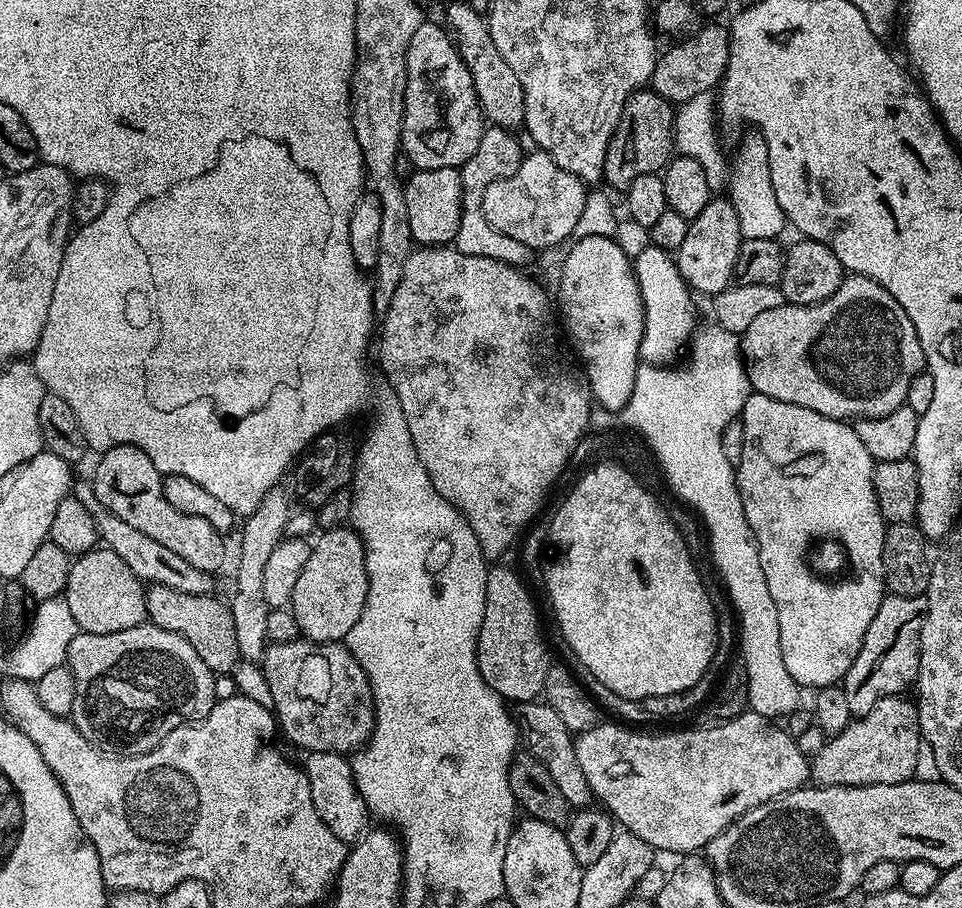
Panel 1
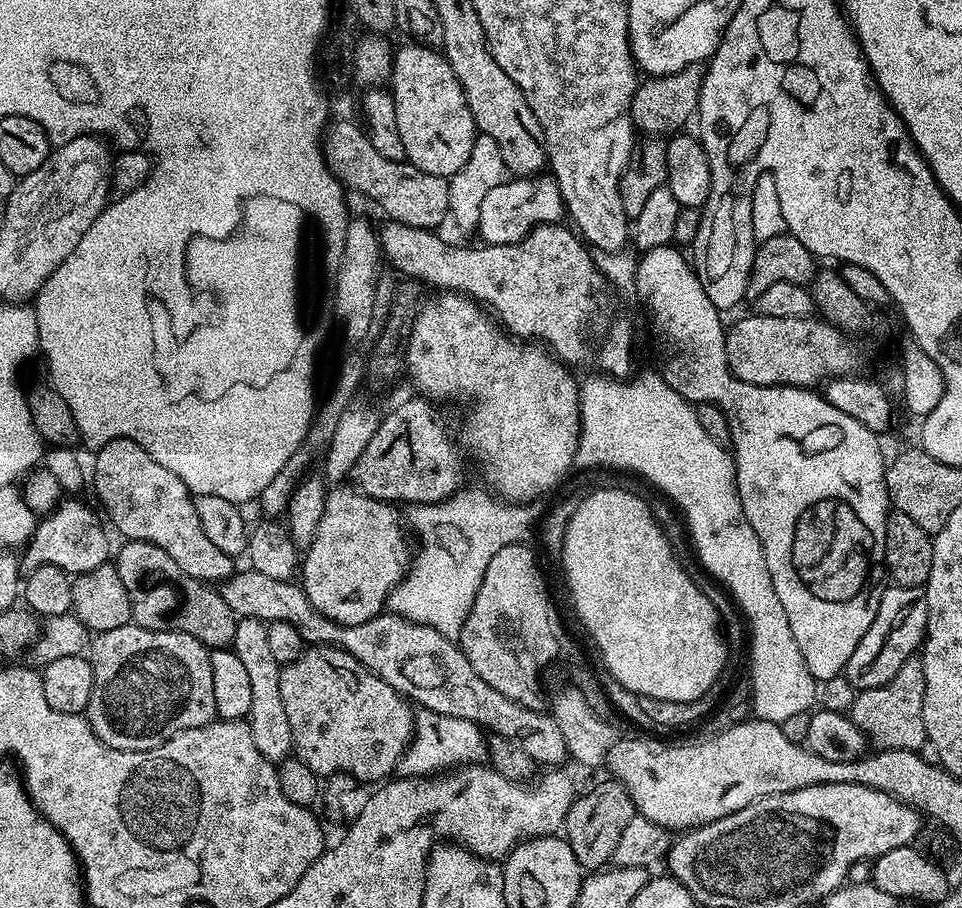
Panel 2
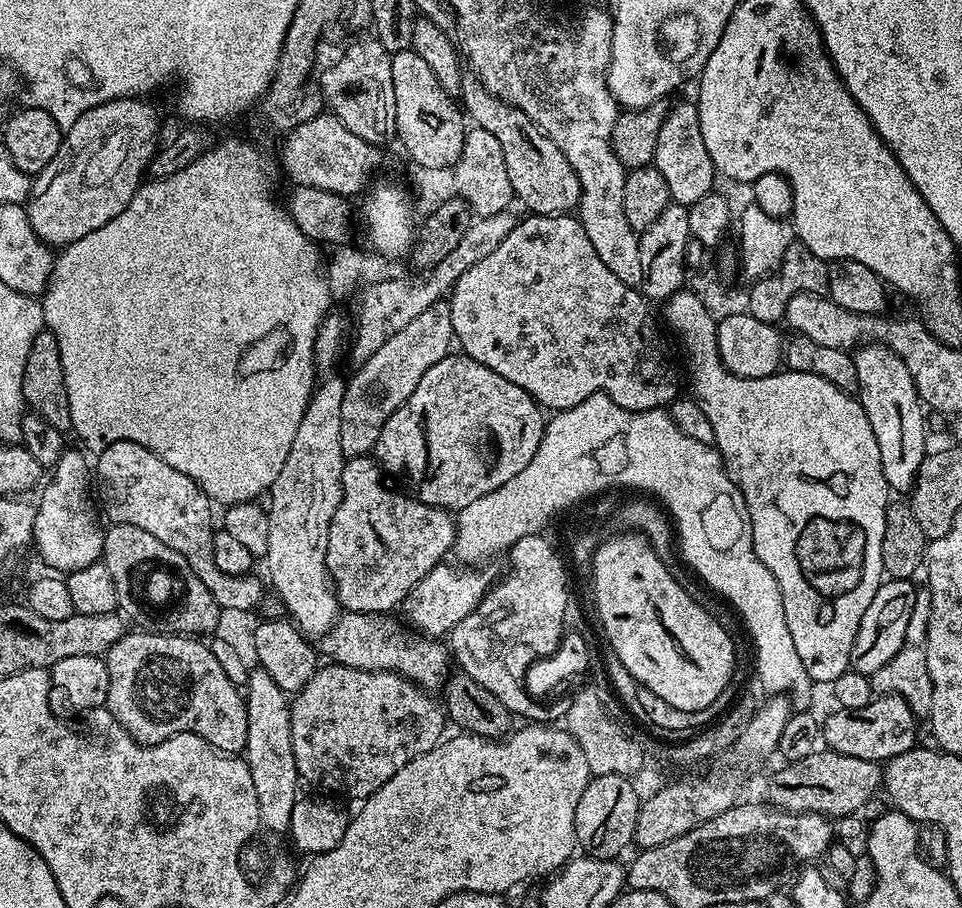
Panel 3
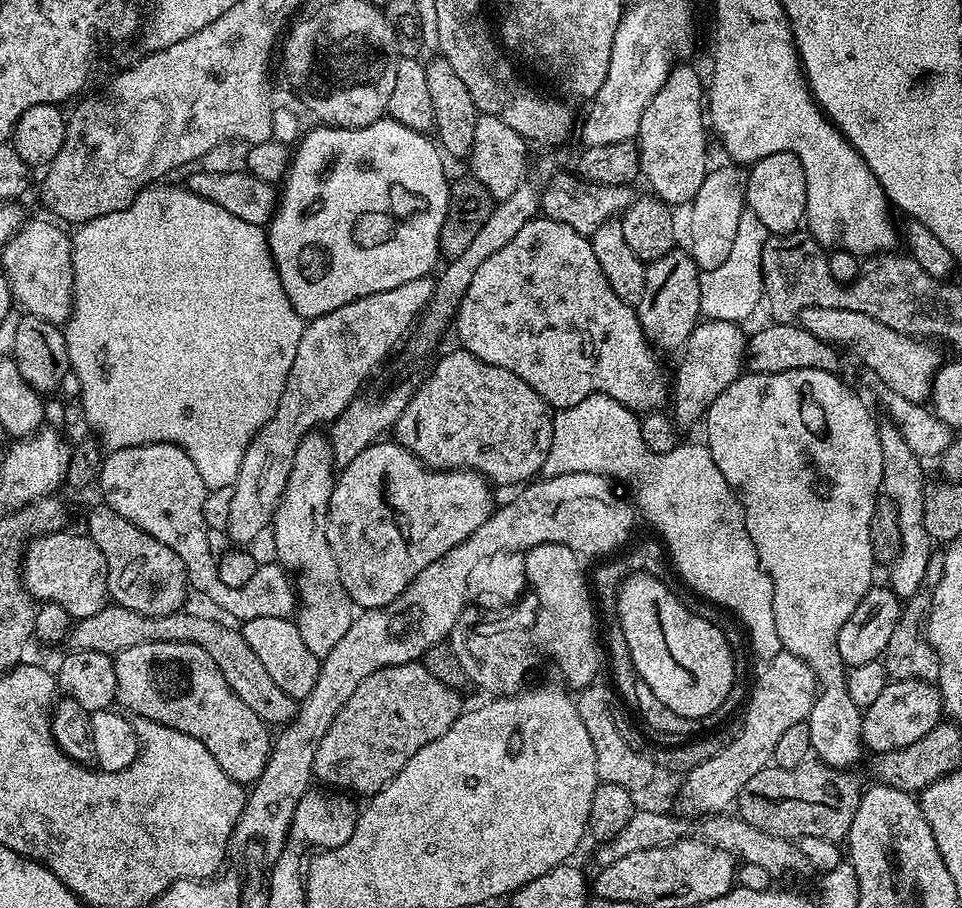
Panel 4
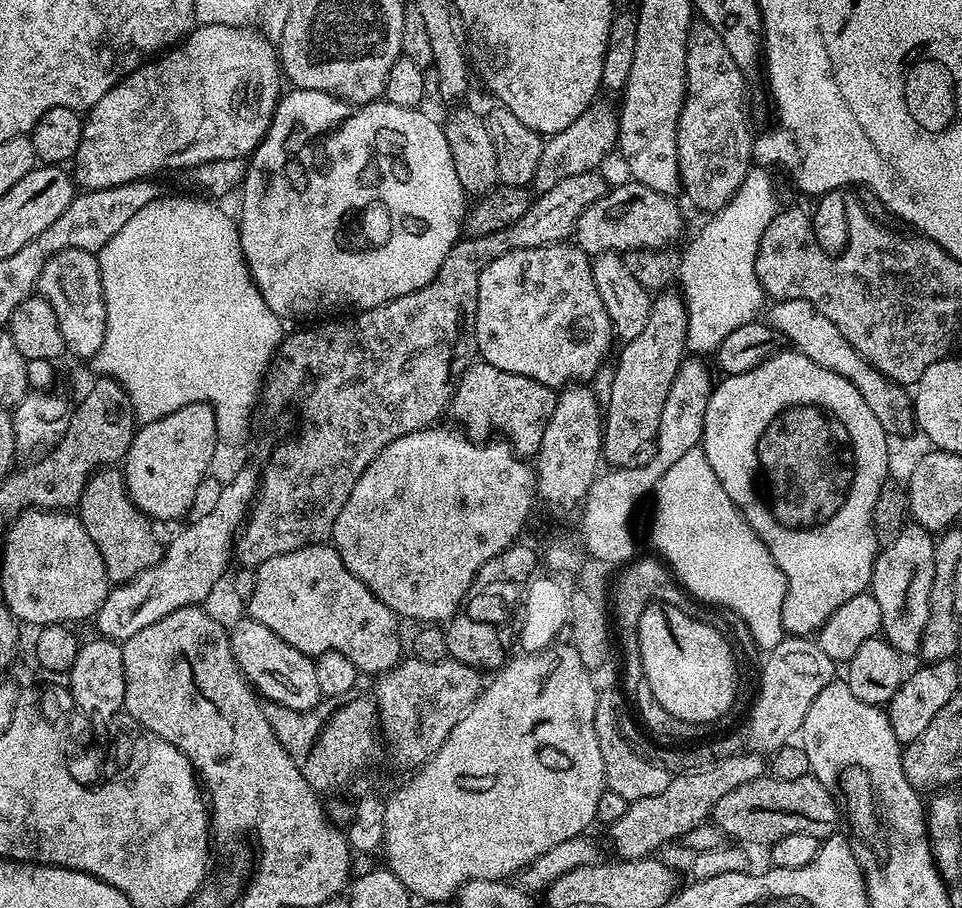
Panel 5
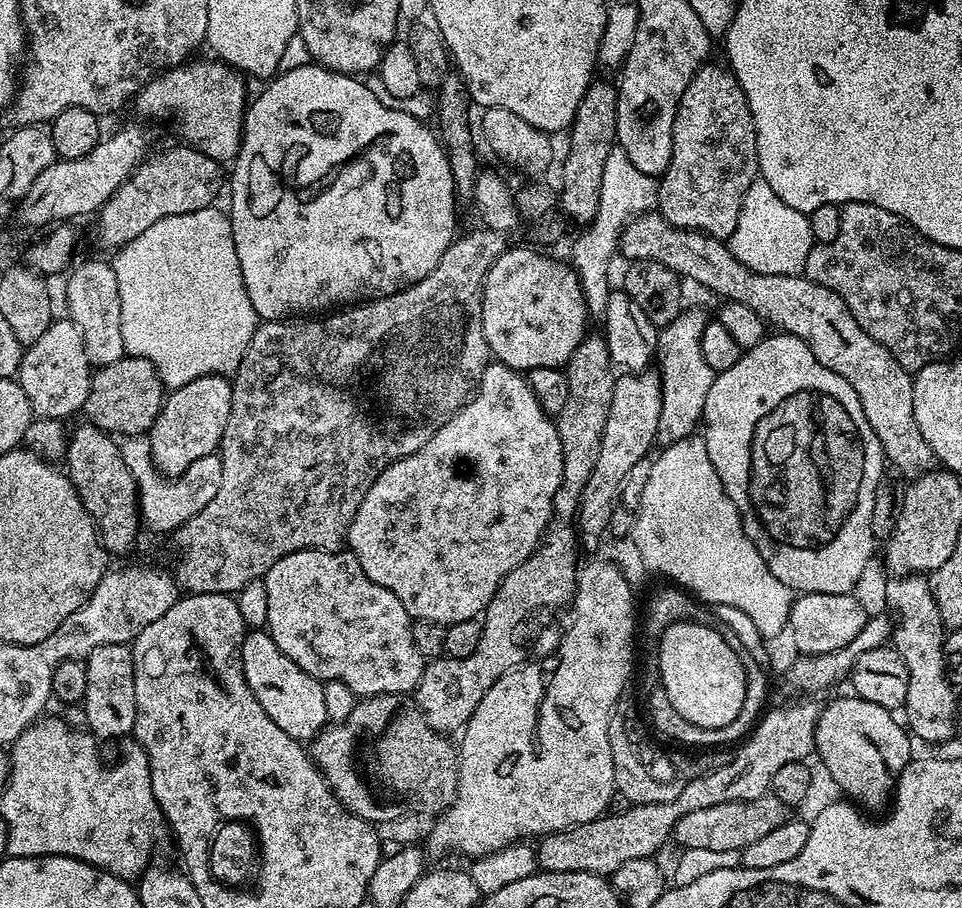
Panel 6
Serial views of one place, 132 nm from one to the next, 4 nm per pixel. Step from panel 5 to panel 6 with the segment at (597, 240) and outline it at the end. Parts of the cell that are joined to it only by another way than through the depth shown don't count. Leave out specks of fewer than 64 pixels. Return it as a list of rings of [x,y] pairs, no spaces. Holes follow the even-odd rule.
[[[653,210],[643,212],[639,216],[633,217],[620,232],[619,255],[628,256],[629,261],[653,260],[662,262],[662,266],[670,266],[674,274],[685,281],[693,280],[696,284],[701,284],[704,288],[709,288],[712,292],[724,296],[725,301],[733,300],[742,302],[742,306],[750,306],[758,318],[764,320],[765,325],[774,327],[781,333],[797,336],[799,340],[804,340],[806,346],[834,374],[846,378],[850,386],[858,394],[858,402],[862,402],[862,410],[866,414],[866,422],[870,422],[870,430],[878,438],[878,442],[884,451],[885,461],[895,471],[908,478],[915,478],[931,469],[934,464],[934,457],[926,438],[922,438],[922,430],[918,430],[918,418],[914,418],[914,390],[912,389],[913,373],[908,372],[896,361],[894,354],[882,346],[882,342],[874,342],[870,334],[858,326],[854,314],[850,314],[850,306],[834,294],[826,286],[818,282],[809,280],[807,276],[783,276],[782,274],[758,274],[746,266],[742,266],[732,254],[732,249],[723,239],[716,239],[704,232],[689,231],[686,228],[679,228],[666,220],[659,211]]]

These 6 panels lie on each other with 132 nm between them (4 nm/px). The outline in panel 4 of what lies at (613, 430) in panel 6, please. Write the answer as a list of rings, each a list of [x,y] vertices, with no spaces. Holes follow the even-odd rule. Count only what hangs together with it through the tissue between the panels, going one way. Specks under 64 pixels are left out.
[[[677,246],[672,251],[662,254],[662,258],[647,261],[646,286],[642,286],[642,298],[635,305],[636,316],[640,320],[646,338],[657,350],[664,348],[683,349],[701,319],[700,310],[700,278],[702,272],[696,267],[695,260],[683,247]]]

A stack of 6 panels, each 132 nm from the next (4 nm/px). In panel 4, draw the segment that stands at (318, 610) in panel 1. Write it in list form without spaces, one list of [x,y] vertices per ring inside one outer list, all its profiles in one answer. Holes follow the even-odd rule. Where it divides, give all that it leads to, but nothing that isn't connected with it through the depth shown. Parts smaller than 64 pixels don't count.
[[[395,442],[384,443],[371,444],[366,450],[362,450],[362,454],[358,454],[358,458],[354,458],[354,462],[343,465],[339,469],[336,485],[330,494],[330,506],[326,514],[326,538],[330,538],[330,550],[334,554],[334,562],[338,562],[338,574],[342,578],[344,588],[348,591],[348,596],[353,605],[360,610],[381,608],[390,602],[394,602],[394,598],[398,598],[398,594],[402,594],[402,590],[406,590],[408,583],[414,578],[418,578],[418,574],[422,574],[422,570],[426,570],[426,566],[430,566],[430,562],[442,558],[442,554],[454,550],[463,540],[470,538],[470,534],[474,534],[474,530],[478,530],[478,526],[482,526],[482,522],[486,522],[486,518],[492,515],[494,511],[491,492],[493,489],[490,487],[489,481],[485,480],[479,472],[427,468],[419,458],[407,452],[402,445]]]

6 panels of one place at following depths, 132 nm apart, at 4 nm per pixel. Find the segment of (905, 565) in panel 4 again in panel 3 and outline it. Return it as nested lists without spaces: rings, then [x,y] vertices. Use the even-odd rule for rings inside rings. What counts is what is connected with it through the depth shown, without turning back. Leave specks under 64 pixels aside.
[[[861,344],[852,356],[854,370],[858,370],[858,399],[864,408],[866,418],[870,422],[870,430],[874,430],[874,442],[878,442],[878,454],[882,458],[882,474],[886,474],[886,482],[893,493],[911,493],[918,470],[926,455],[924,448],[924,412],[925,405],[914,386],[914,378],[910,370],[906,370],[906,362],[894,354],[885,344]]]

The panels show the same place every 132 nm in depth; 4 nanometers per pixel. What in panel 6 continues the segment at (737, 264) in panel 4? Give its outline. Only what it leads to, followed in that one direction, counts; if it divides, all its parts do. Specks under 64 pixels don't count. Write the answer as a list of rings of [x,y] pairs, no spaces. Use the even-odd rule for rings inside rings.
[[[757,178],[746,190],[738,224],[730,237],[730,247],[734,258],[742,266],[758,274],[799,276],[803,273],[814,241],[808,216],[794,210],[794,206],[786,206],[786,202],[770,190],[770,182]],[[681,310],[678,318],[659,329],[656,342],[655,359],[660,360],[658,371],[662,382],[662,414],[658,418],[658,434],[656,444],[671,446],[682,438],[693,435],[697,431],[704,415],[706,394],[710,394],[710,386],[716,373],[706,366],[706,358],[702,358],[702,330],[710,322],[700,312]]]

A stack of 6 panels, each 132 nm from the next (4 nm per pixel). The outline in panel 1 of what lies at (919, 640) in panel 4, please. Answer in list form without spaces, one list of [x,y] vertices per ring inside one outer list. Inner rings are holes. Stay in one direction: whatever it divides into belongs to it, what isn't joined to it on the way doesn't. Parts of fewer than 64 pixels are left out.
[[[904,694],[882,698],[865,716],[852,719],[846,730],[825,739],[822,750],[811,757],[811,779],[823,787],[878,786],[913,779],[922,737],[916,704],[908,698]]]

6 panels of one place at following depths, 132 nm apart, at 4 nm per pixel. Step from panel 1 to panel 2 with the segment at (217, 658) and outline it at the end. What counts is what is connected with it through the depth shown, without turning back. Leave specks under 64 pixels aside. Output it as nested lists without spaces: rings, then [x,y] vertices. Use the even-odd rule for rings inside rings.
[[[128,540],[120,548],[120,553],[115,553],[114,566],[118,570],[118,578],[122,578],[122,586],[126,586],[126,594],[130,598],[130,610],[132,611],[132,623],[151,632],[181,632],[190,634],[190,638],[198,638],[204,647],[213,650],[227,649],[234,638],[234,630],[238,617],[232,613],[230,606],[222,602],[219,591],[209,583],[190,578],[166,550],[154,546],[150,542],[141,540]]]

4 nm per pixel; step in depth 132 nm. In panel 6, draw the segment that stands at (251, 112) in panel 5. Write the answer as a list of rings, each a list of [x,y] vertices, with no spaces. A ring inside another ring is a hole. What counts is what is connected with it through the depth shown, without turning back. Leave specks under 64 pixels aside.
[[[219,58],[196,59],[189,59],[176,68],[167,69],[155,76],[141,92],[136,93],[134,105],[144,116],[169,116],[176,120],[176,128],[184,135],[185,145],[197,148],[202,154],[221,162],[235,161],[236,155],[240,153],[240,137],[244,135],[244,114],[250,103],[248,88],[244,85],[245,77]]]

